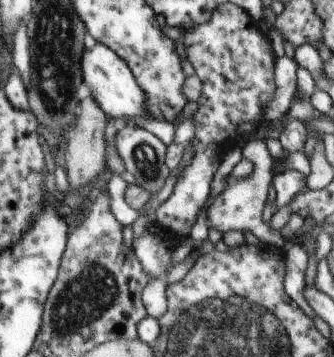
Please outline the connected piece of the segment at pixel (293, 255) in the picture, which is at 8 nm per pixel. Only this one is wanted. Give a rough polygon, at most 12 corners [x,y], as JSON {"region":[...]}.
{"region":[[299,243],[285,244],[285,293],[313,317],[302,296],[307,252]]}

